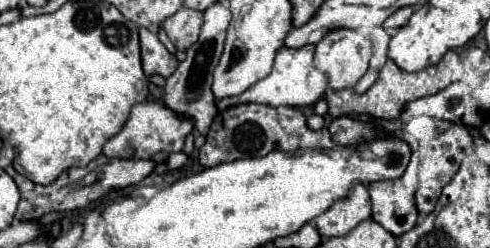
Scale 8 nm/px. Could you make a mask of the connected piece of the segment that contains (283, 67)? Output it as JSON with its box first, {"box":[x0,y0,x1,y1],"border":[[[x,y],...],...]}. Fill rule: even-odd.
{"box":[218,44,328,110],"border":[[[310,44],[300,50],[282,48],[276,54],[272,72],[266,78],[262,78],[260,82],[256,82],[254,86],[250,86],[246,92],[242,92],[238,96],[218,100],[218,108],[226,110],[230,106],[246,104],[246,102],[256,102],[256,104],[266,104],[266,106],[294,106],[294,108],[316,104],[324,96],[328,82],[326,82],[326,76],[314,68],[312,58],[314,58],[314,46],[310,46]]]}

